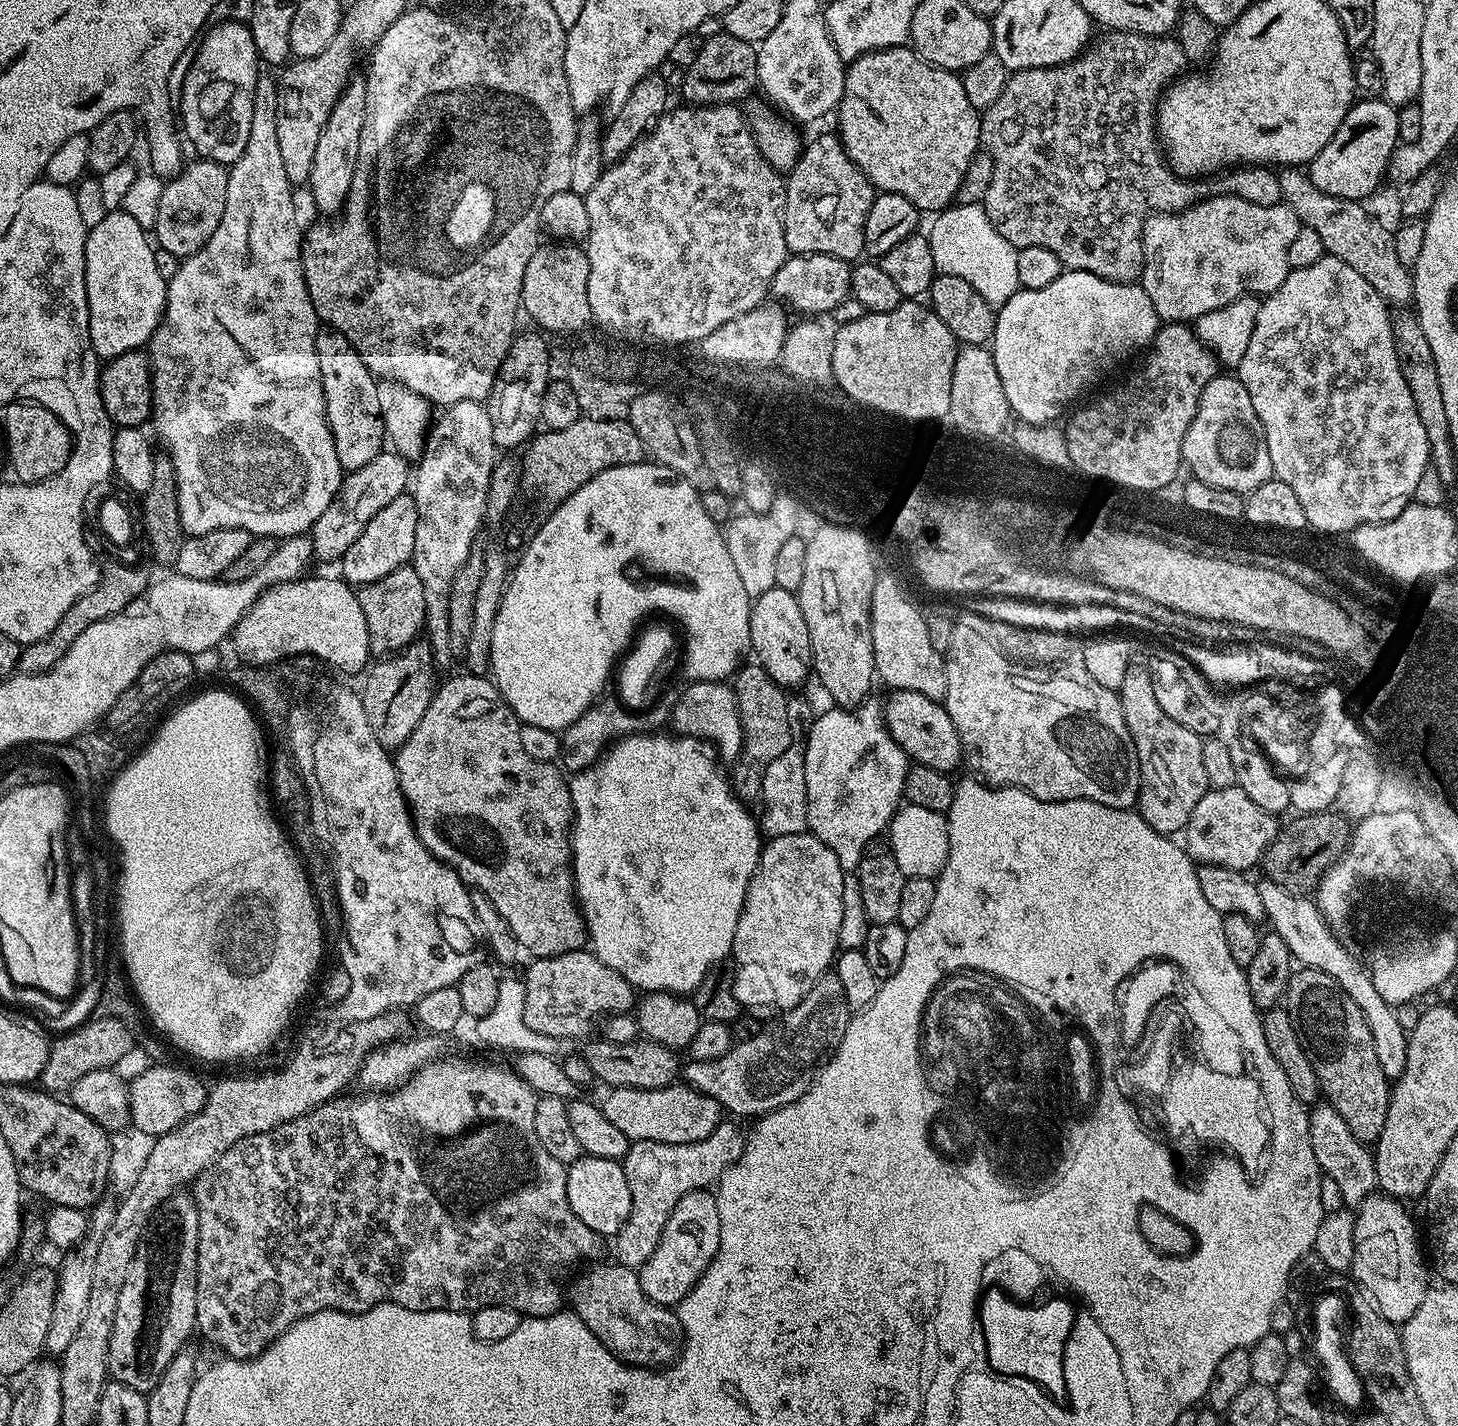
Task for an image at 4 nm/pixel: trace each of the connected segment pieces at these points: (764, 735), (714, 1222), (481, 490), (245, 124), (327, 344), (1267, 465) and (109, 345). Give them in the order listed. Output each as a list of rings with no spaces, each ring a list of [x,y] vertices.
[[[758,662],[745,663],[735,673],[734,691],[736,707],[740,710],[740,725],[744,731],[744,743],[739,745],[740,757],[730,771],[730,783],[737,793],[759,793],[766,766],[782,754],[794,742],[790,722],[788,721],[788,701],[785,689],[781,688],[766,674],[766,670]]]
[[[708,1190],[688,1192],[670,1214],[662,1238],[650,1258],[638,1270],[640,1291],[657,1306],[678,1306],[690,1295],[692,1288],[702,1278],[702,1274],[712,1265],[714,1254],[720,1245],[720,1223],[718,1222],[718,1202]]]
[[[467,400],[447,405],[444,417],[431,425],[424,441],[424,452],[414,468],[414,479],[410,484],[410,495],[418,506],[418,531],[414,533],[414,554],[410,567],[422,578],[422,598],[424,599],[424,628],[426,639],[432,645],[432,658],[437,669],[444,668],[454,659],[450,646],[450,590],[458,570],[470,558],[477,543],[476,531],[480,523],[485,523],[488,510],[488,491],[492,471],[496,469],[498,449],[494,442],[494,426],[490,426],[488,408],[481,401]]]
[[[229,20],[212,27],[203,33],[199,41],[200,49],[198,44],[196,57],[188,64],[188,73],[178,97],[178,116],[182,121],[183,135],[187,143],[189,140],[196,147],[197,157],[230,166],[242,158],[246,142],[250,139],[250,122],[254,118],[254,98],[256,84],[262,75],[262,61],[254,46],[252,29],[247,23]]]
[[[317,327],[316,353],[318,370],[322,374],[326,418],[334,438],[334,450],[338,450],[338,462],[345,473],[362,470],[362,466],[378,458],[378,454],[386,448],[382,406],[378,402],[380,384],[358,350],[350,346],[346,334],[337,328]]]
[[[1218,374],[1202,390],[1200,409],[1182,442],[1182,460],[1193,477],[1222,490],[1249,494],[1273,479],[1270,450],[1266,446],[1264,427],[1246,394],[1246,386],[1232,374]]]
[[[108,210],[105,211],[105,213],[105,216],[102,217],[96,225],[93,223],[91,227],[89,227],[88,237],[86,238],[86,302],[88,303],[88,313],[90,314],[90,342],[94,346],[97,357],[99,357],[101,361],[107,362],[127,352],[135,352],[143,349],[148,341],[151,340],[153,334],[156,332],[156,327],[160,325],[160,319],[164,317],[168,281],[162,278],[162,274],[158,274],[156,248],[150,239],[149,233],[145,231],[130,214],[123,210]]]

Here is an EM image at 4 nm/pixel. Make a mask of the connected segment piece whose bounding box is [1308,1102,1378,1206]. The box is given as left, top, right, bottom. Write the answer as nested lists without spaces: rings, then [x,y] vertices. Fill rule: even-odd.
[[[1317,1102],[1311,1105],[1308,1121],[1310,1122],[1312,1156],[1318,1158],[1321,1173],[1334,1178],[1345,1205],[1361,1205],[1378,1188],[1376,1162],[1369,1145],[1362,1143],[1358,1138],[1354,1138],[1354,1134],[1350,1134],[1350,1126],[1346,1126],[1342,1114],[1338,1114],[1338,1110],[1334,1110],[1334,1106],[1330,1103]]]

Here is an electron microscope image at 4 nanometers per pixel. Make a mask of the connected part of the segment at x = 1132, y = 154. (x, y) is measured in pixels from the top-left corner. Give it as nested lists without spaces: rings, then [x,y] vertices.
[[[1108,30],[1100,35],[1097,35],[1088,47],[1070,62],[1053,68],[1022,68],[1013,71],[1006,82],[1006,90],[1002,90],[998,102],[994,102],[994,106],[983,109],[980,117],[980,142],[983,151],[988,152],[994,162],[994,182],[990,182],[990,190],[982,203],[990,222],[994,222],[994,230],[998,230],[998,234],[1002,234],[1002,238],[1006,238],[1006,242],[1013,244],[1017,250],[1026,246],[1046,246],[1046,250],[1054,250],[1054,254],[1058,254],[1065,269],[1074,272],[1089,272],[1098,278],[1106,278],[1119,284],[1131,284],[1139,281],[1144,271],[1142,234],[1144,233],[1144,221],[1149,216],[1157,212],[1181,212],[1191,204],[1195,204],[1197,200],[1209,196],[1233,196],[1234,198],[1246,198],[1246,202],[1254,202],[1254,206],[1274,206],[1282,201],[1282,186],[1278,186],[1276,172],[1268,166],[1236,166],[1209,179],[1208,185],[1192,178],[1177,176],[1172,171],[1172,165],[1168,163],[1162,151],[1161,141],[1158,139],[1156,109],[1165,88],[1187,69],[1184,67],[1189,67],[1188,55],[1182,50],[1179,39],[1172,34],[1143,36],[1137,32]]]

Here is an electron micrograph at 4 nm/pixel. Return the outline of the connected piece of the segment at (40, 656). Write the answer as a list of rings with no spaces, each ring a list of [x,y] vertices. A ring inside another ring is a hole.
[[[105,563],[100,570],[99,582],[92,587],[91,592],[78,598],[78,602],[74,602],[74,606],[70,606],[70,610],[66,610],[62,622],[58,622],[58,626],[54,626],[52,633],[38,642],[27,645],[21,651],[19,671],[26,676],[49,672],[63,658],[66,650],[70,650],[70,646],[74,646],[78,634],[82,634],[82,630],[86,630],[86,626],[121,612],[127,604],[134,602],[134,598],[138,598],[148,589],[149,583],[150,576],[147,576],[140,568],[127,568],[124,564],[107,565]]]

